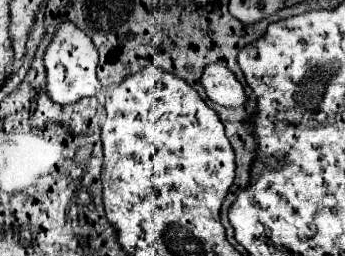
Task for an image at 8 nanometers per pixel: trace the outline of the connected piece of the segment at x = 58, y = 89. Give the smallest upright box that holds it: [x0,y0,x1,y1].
[44,21,102,104]

